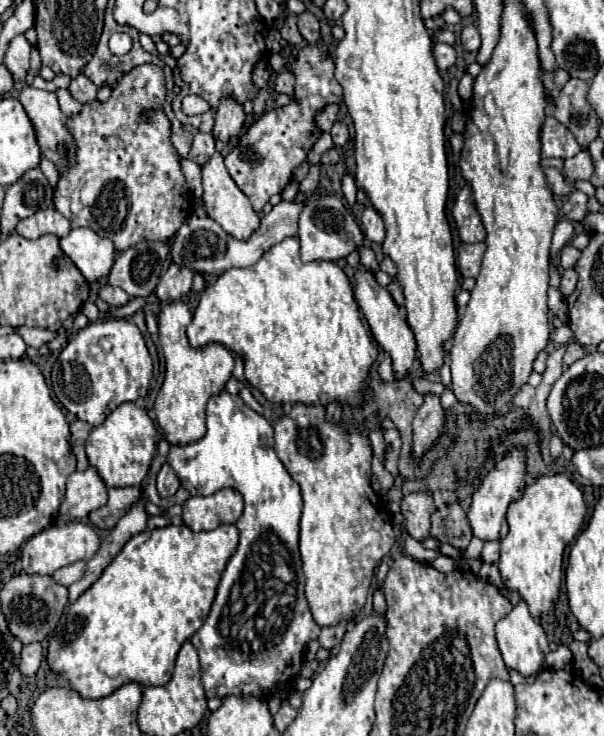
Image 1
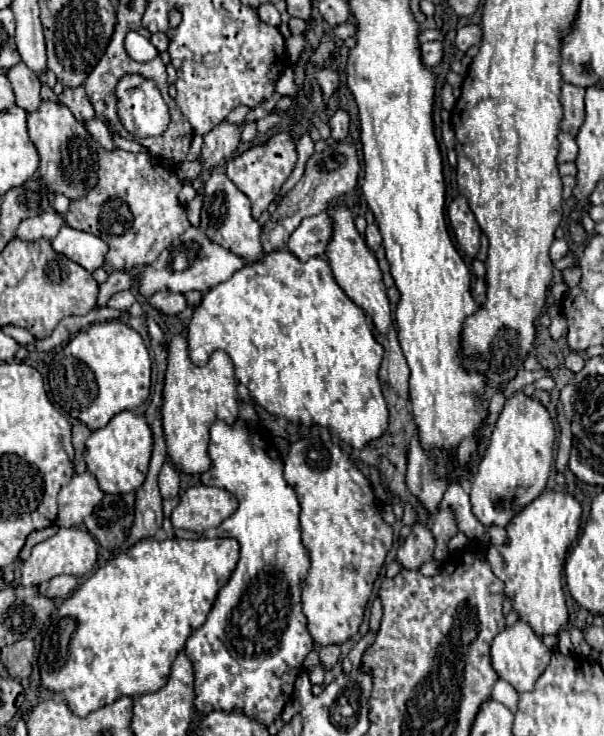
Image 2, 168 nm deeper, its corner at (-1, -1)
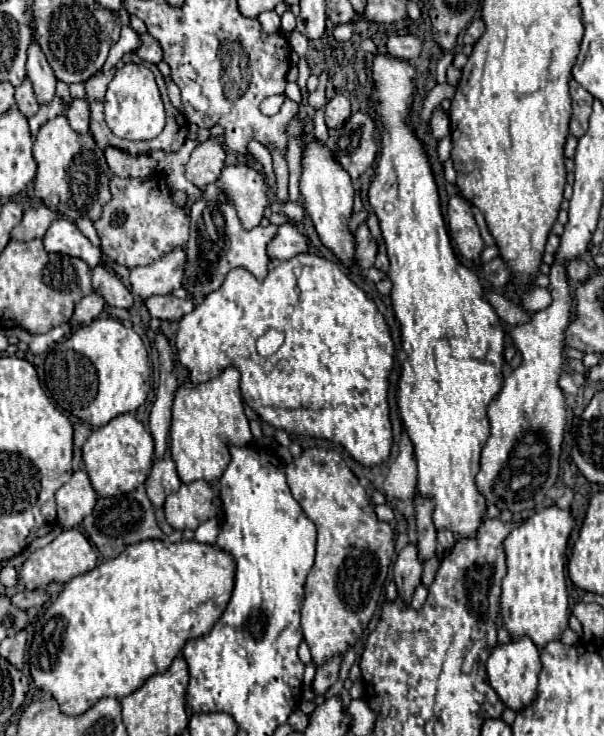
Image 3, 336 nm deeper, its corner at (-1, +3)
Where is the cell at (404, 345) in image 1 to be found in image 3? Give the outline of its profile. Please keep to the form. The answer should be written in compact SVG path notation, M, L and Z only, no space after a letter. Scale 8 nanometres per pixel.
M310 141L304 147L300 193L304 197L306 211L312 217L314 227L316 227L324 247L330 249L342 265L346 265L348 269L356 269L358 263L354 259L354 251L356 251L354 231L350 231L354 187L352 187L352 181L350 181L348 173L336 161L332 161L330 151L318 141Z

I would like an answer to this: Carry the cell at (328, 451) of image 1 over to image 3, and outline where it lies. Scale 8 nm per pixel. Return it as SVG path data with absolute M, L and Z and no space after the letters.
M310 447L304 449L296 459L284 467L288 487L294 499L300 503L308 519L318 529L318 543L316 543L316 563L306 579L304 589L304 603L302 603L302 631L304 641L310 647L312 661L316 665L324 663L332 655L344 653L350 645L354 645L364 629L368 627L376 603L382 595L382 585L388 575L388 567L394 555L394 531L388 523L378 521L374 507L370 505L370 497L366 489L360 485L356 475L350 471L342 455L330 447Z

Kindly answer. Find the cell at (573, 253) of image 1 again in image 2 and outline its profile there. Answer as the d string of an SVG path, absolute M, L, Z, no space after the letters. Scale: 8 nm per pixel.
M556 239L556 241L552 243L552 247L550 247L550 259L552 259L552 261L558 261L558 259L562 259L566 253L568 253L568 243L566 243L566 239Z

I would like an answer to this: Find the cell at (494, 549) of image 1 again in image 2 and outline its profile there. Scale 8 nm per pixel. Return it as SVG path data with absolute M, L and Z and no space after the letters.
M490 525L486 529L486 535L488 535L490 545L502 545L506 541L506 529L498 527L498 525Z

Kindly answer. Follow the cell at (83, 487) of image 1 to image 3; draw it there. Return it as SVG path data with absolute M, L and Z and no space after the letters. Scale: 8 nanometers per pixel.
M76 471L68 483L64 483L56 491L58 505L58 525L62 529L70 529L82 523L86 515L94 509L96 491L90 485L86 471Z

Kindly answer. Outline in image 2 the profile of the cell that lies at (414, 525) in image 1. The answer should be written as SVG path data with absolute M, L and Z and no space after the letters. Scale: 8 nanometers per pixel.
M416 523L404 545L398 549L398 563L402 569L418 571L424 563L432 561L432 553L434 553L434 537L430 529L426 525Z

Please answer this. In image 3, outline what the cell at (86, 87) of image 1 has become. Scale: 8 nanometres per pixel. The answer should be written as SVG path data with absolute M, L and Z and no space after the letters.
M74 99L66 111L66 117L76 133L86 133L90 125L90 107L86 99Z

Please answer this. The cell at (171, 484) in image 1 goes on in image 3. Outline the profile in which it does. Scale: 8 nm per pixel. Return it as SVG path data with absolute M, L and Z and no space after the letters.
M170 457L156 461L152 465L152 471L150 471L150 475L148 475L144 485L146 485L146 493L148 493L150 501L152 501L152 505L154 507L164 505L164 499L170 493L178 491L178 487L182 485L182 481L180 481L180 477L176 473L174 461Z

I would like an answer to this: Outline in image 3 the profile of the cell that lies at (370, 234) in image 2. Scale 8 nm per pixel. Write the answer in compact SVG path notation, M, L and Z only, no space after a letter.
M362 223L356 229L356 263L360 265L360 269L370 269L374 265L376 249L378 249L376 239L372 237L368 225Z

